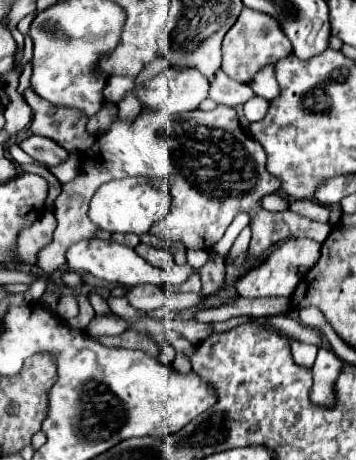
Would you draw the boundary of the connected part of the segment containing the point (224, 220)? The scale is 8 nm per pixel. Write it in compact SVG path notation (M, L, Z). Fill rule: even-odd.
M219 105L213 111L189 111L185 113L185 121L169 121L161 111L141 111L133 121L125 121L117 115L109 129L99 135L85 153L87 159L81 163L79 175L63 185L63 191L55 201L57 227L53 239L37 253L37 267L45 275L65 265L65 251L69 245L89 239L99 231L89 219L89 199L93 193L103 183L125 177L161 179L161 175L169 175L173 197L171 211L163 221L151 227L151 233L167 243L181 241L185 247L211 249L241 211L249 213L253 223L251 255L261 255L277 241L289 237L309 237L323 243L331 231L327 223L317 223L291 211L269 213L259 207L261 197L279 191L279 181L265 169L263 147L241 129L235 109L227 105ZM199 159L223 161L205 165ZM205 169L207 173L203 173Z

